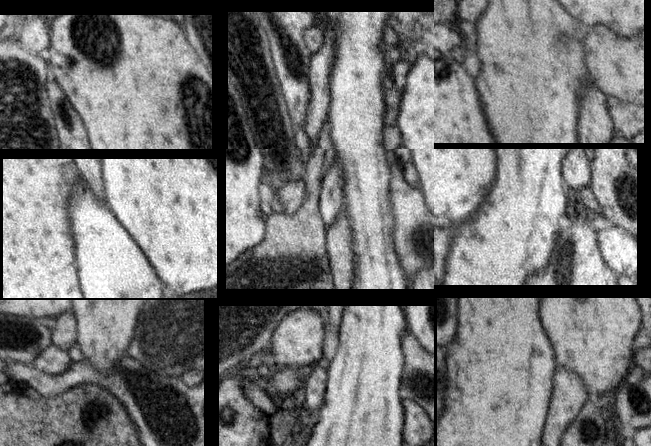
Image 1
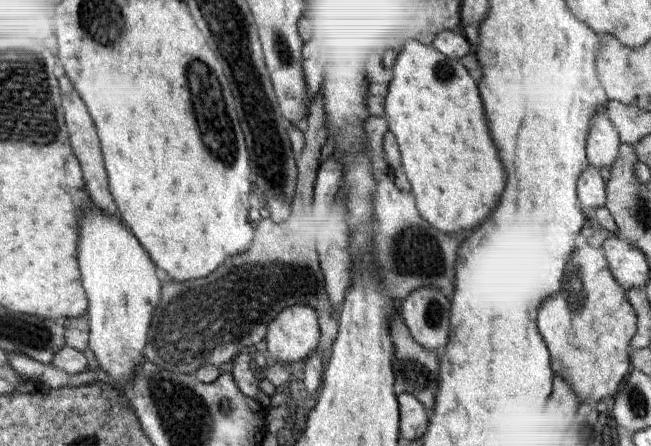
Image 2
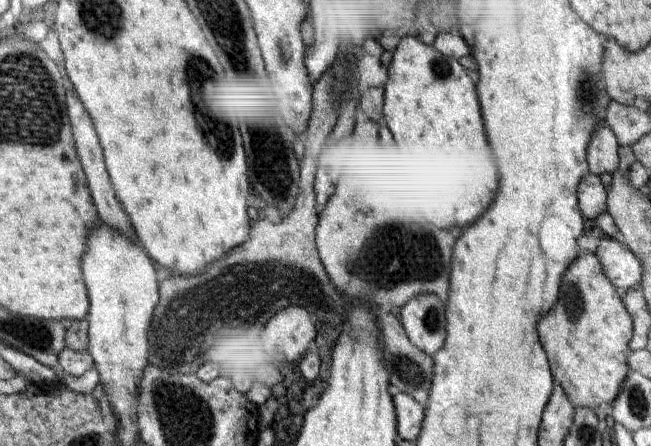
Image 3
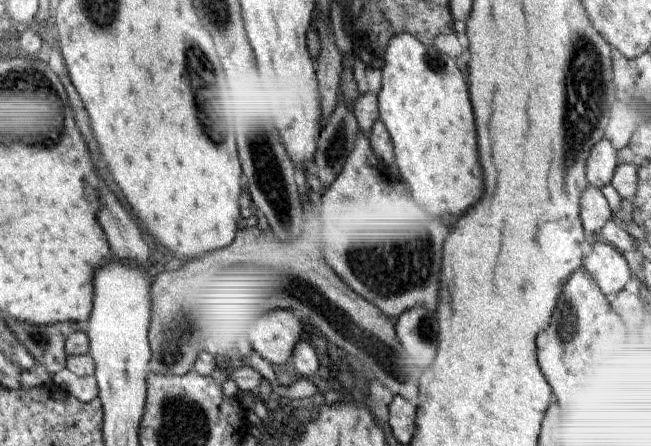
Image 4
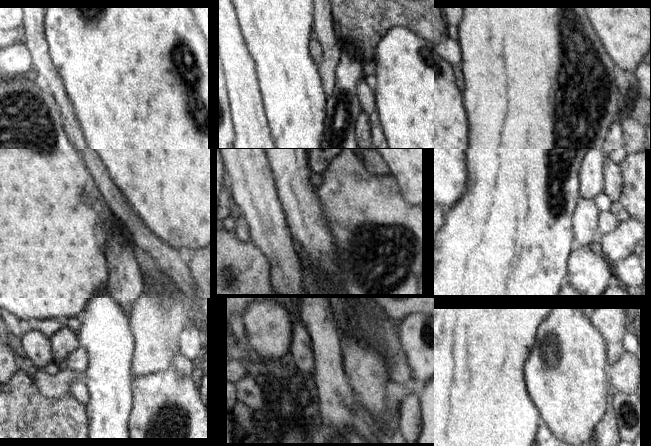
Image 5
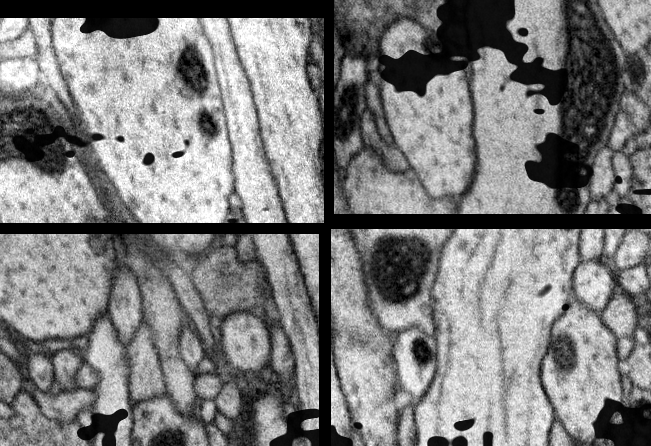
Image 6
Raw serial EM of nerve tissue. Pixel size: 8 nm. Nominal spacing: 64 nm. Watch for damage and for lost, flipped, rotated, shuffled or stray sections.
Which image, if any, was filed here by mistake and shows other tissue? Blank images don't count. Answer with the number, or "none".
none

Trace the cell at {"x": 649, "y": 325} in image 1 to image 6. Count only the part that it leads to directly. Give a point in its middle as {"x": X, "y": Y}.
{"x": 620, "y": 316}

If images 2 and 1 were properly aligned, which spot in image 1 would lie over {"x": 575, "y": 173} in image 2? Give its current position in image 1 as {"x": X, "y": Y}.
{"x": 560, "y": 160}

